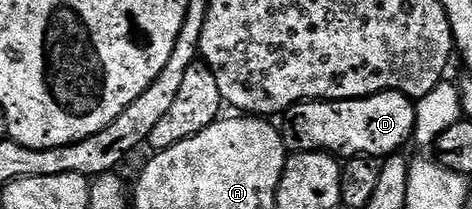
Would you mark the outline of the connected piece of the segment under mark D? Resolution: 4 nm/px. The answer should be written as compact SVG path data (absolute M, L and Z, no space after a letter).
M379 92L357 100L303 100L283 113L282 135L284 146L293 152L326 152L337 158L375 156L387 158L399 153L407 140L413 139L416 130L416 105L400 92Z

